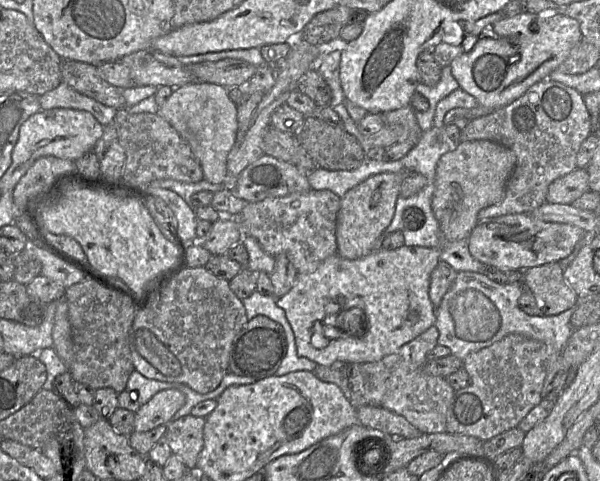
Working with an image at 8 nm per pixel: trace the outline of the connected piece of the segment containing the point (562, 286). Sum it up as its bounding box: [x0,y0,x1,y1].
[522,262,579,315]

